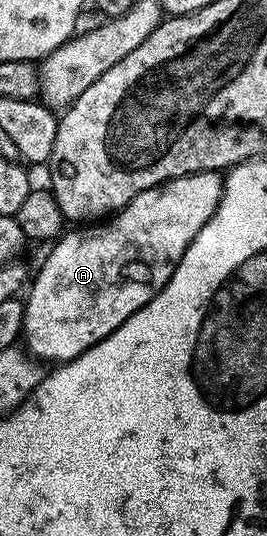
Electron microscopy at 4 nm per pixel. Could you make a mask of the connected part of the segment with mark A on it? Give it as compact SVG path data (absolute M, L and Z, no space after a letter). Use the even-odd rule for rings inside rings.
M204 170L203 172L195 172L187 176L179 176L178 178L172 178L170 182L162 182L160 186L152 186L143 192L139 192L139 196L132 198L122 210L118 210L116 214L112 215L108 220L102 221L100 224L93 224L88 228L73 228L73 231L70 229L68 232L62 233L61 237L56 239L56 241L48 247L48 250L50 249L49 255L46 256L45 263L38 268L37 275L35 275L34 278L32 275L31 285L27 290L29 298L26 297L24 299L24 349L28 351L34 359L40 360L42 363L60 364L70 362L75 356L87 352L87 348L99 344L99 340L103 340L115 328L119 328L140 306L147 305L148 302L169 283L171 276L175 272L175 268L179 264L179 260L183 260L183 252L187 252L191 240L195 240L195 236L199 236L203 224L207 224L207 220L211 220L211 216L216 212L217 205L221 199L221 193L224 191L225 184L222 175L216 170Z

